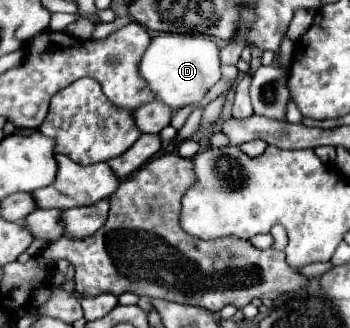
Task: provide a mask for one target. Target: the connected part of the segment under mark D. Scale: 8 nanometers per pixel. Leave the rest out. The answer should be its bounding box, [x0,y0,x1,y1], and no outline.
[139,34,221,110]

